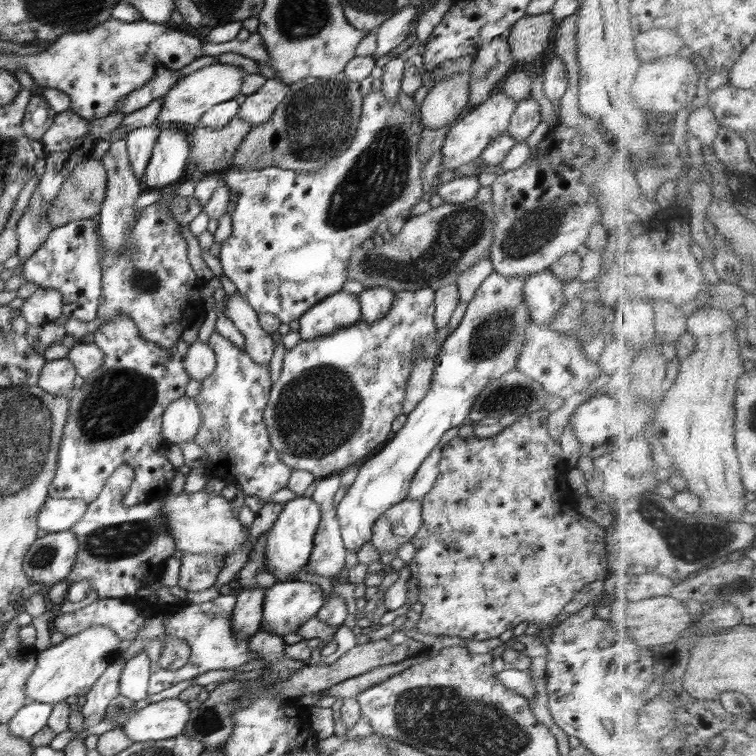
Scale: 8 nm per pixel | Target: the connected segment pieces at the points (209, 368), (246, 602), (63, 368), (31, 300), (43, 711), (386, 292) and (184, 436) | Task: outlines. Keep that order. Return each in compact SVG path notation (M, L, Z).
M197 339L188 346L188 351L183 356L183 365L190 380L202 381L214 372L216 355L208 344Z
M242 588L239 593L235 593L237 601L233 610L233 629L237 635L243 639L250 637L261 630L263 617L263 602L265 589L263 588Z
M68 357L49 360L44 363L37 385L53 396L68 397L73 390L76 375L74 363Z
M39 287L24 301L18 312L24 316L30 326L44 326L63 315L62 296L56 290Z
M30 702L24 705L8 723L11 733L22 737L22 740L30 740L34 734L47 725L51 715L53 704L43 702Z
M365 288L358 294L362 321L374 324L376 320L382 319L390 311L394 301L394 290L390 288Z
M191 397L174 400L162 414L161 433L168 444L194 441L201 426L200 408Z

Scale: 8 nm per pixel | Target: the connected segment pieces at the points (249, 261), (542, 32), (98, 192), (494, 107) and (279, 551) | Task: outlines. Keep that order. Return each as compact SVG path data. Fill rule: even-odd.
M370 91L363 97L363 105L361 106L361 117L356 129L352 144L340 156L331 158L318 171L300 172L299 170L286 170L278 167L256 168L256 169L228 169L225 173L223 184L225 184L231 194L235 197L233 202L232 233L226 240L220 244L219 259L222 265L224 277L230 279L236 286L238 293L248 301L248 305L258 313L258 315L270 314L280 319L280 323L289 324L293 320L299 320L310 308L322 302L344 289L344 283L348 280L348 270L346 263L352 256L353 250L357 246L361 246L364 240L372 238L377 226L380 222L394 221L396 218L404 218L405 221L410 217L409 210L415 204L422 200L422 194L425 190L425 182L422 176L423 162L419 157L418 143L420 133L424 126L421 124L421 115L419 109L415 113L408 114L398 103L392 104L386 95L382 95L381 91Z
M552 13L519 18L506 34L514 62L530 62L548 48L556 22Z
M92 155L86 156L80 164L74 167L72 174L62 183L59 195L49 207L47 217L53 224L53 228L68 224L70 221L94 218L101 211L106 189L107 172L104 164L101 160L94 159Z
M502 90L492 92L490 98L482 104L472 107L458 118L448 131L440 152L442 154L441 168L443 170L459 171L468 162L475 161L494 138L507 132L511 114L516 101L508 97Z
M297 497L284 504L272 528L267 530L262 536L266 539L265 566L268 572L276 574L276 582L292 581L289 576L292 576L293 572L298 572L303 566L309 564L309 558L313 550L313 536L317 531L320 519L319 504L310 497Z

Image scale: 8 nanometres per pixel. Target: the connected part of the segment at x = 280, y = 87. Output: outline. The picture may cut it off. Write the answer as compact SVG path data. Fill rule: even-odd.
M278 78L266 79L254 94L248 95L239 105L238 116L252 126L265 123L270 120L289 90L289 85Z

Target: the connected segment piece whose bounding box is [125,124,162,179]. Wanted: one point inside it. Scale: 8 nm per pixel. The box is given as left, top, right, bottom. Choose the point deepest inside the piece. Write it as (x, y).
(140, 141)

